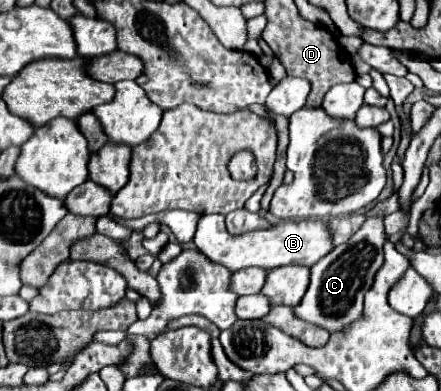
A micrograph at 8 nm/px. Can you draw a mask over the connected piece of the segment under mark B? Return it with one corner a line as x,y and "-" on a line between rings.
203,215
197,225
197,233
193,243
201,253
205,253
213,263
227,267
231,273
245,267
263,267
275,269
281,265
315,265
321,257
325,257
331,245
331,231
325,221
281,221
271,225
269,229
257,229
243,235
231,235
225,229
223,215

